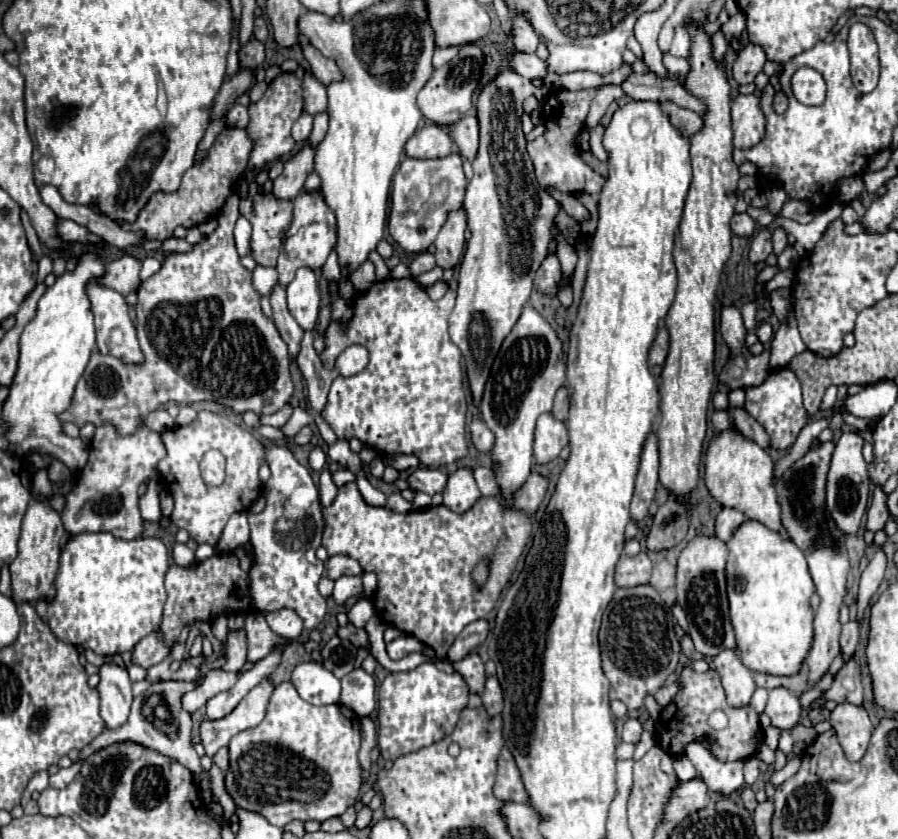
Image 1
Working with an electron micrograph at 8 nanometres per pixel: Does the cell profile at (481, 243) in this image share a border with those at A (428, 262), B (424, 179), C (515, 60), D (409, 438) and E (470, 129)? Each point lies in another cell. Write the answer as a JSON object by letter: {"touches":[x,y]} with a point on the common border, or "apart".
{"A":"apart","B":{"touches":[464,194]},"C":{"touches":[520,74]},"D":{"touches":[450,335]},"E":{"touches":[478,135]}}

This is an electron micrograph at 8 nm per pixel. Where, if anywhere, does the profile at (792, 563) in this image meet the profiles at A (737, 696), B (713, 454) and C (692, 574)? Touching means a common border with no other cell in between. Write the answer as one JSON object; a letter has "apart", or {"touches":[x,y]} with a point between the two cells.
{"A":{"touches":[742,661]},"B":{"touches":[764,524]},"C":{"touches":[727,596]}}

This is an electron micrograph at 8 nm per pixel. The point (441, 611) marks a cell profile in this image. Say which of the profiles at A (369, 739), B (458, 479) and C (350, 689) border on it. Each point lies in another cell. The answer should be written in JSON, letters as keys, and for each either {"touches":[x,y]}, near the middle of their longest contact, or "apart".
{"A":"apart","B":{"touches":[459,512]},"C":"apart"}

